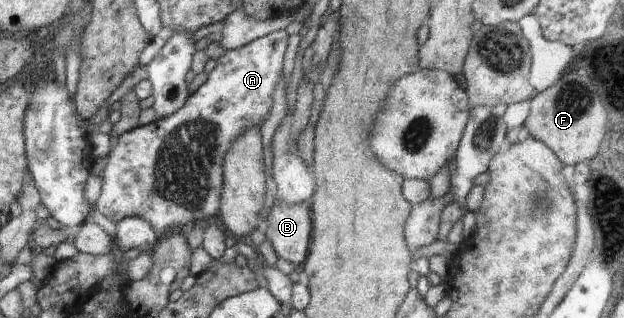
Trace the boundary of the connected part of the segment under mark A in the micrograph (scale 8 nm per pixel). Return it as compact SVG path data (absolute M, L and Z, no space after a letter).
M285 30L274 31L272 34L257 38L240 48L230 49L226 51L220 58L215 59L216 66L208 73L208 78L196 91L189 95L186 102L170 116L164 118L157 118L154 122L147 125L138 126L122 133L117 138L116 146L109 152L108 163L102 171L102 186L100 198L96 201L94 208L104 214L110 222L119 223L122 219L128 217L140 217L146 222L149 222L157 235L163 235L164 232L178 232L182 228L191 225L192 223L200 222L201 220L208 220L209 218L216 218L219 214L221 205L221 194L223 189L223 164L224 157L227 150L232 146L232 143L250 127L258 127L261 122L268 118L270 106L272 106L272 94L274 88L280 80L281 72L283 69L283 60L287 46L289 43L289 35Z

